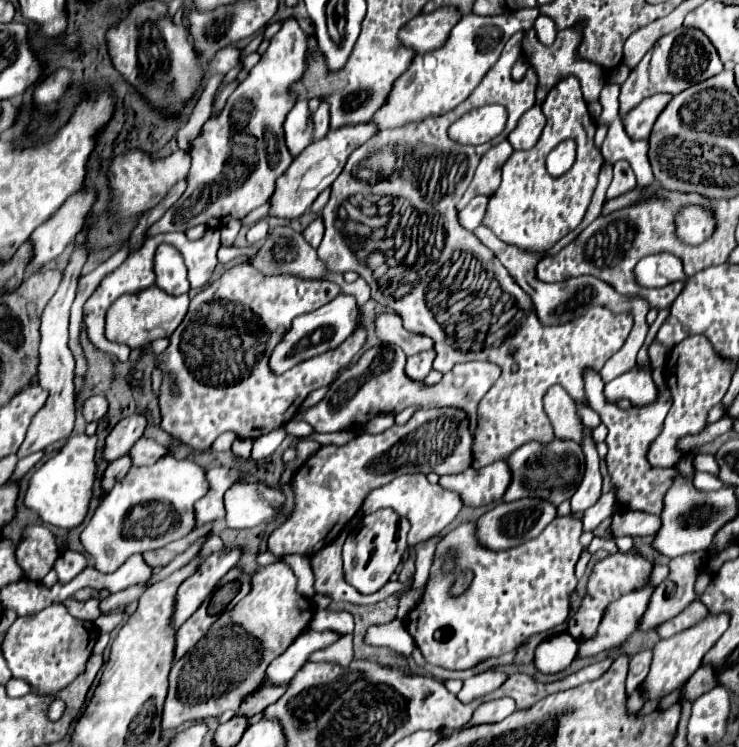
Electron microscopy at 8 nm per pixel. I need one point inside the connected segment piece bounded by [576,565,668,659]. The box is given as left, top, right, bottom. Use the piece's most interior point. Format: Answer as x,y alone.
621,620

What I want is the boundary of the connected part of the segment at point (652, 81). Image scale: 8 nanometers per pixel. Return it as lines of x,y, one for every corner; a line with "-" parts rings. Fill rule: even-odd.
674,29
672,33
658,39
658,43
644,55
644,59
632,69
630,77
620,87
620,115
628,115
642,99
656,95
656,93
672,93
678,95
680,91
692,87
694,83
706,81
712,75
722,71
722,61
708,41
708,37
698,29

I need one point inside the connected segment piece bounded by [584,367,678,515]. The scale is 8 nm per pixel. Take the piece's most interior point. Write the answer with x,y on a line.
638,485

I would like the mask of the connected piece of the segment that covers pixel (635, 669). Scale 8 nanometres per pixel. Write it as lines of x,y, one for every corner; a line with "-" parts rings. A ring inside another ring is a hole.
642,651
630,659
630,673
628,673
628,681
626,681
628,695
634,693
636,687
642,683
642,679
648,675
650,657
652,657
652,651

